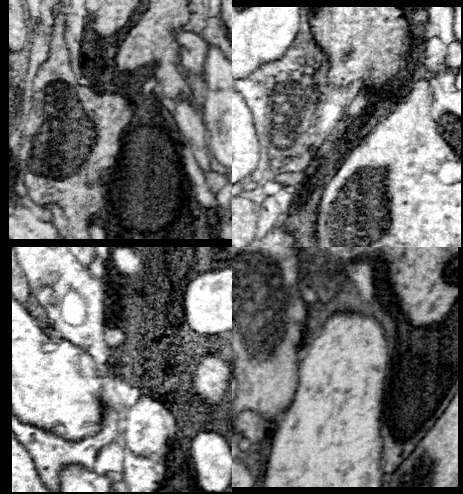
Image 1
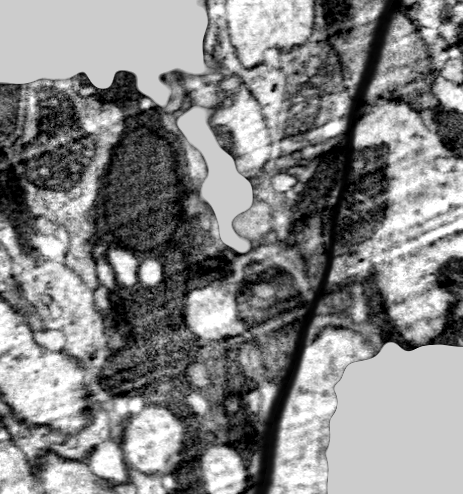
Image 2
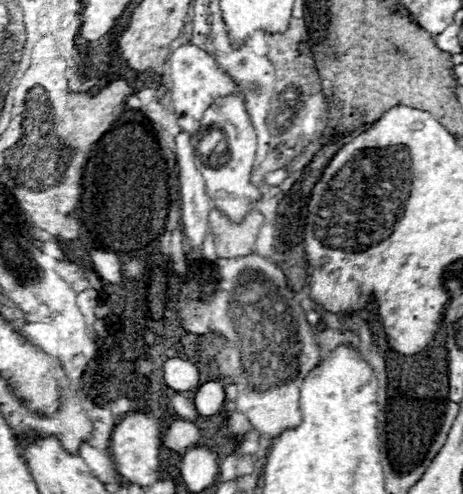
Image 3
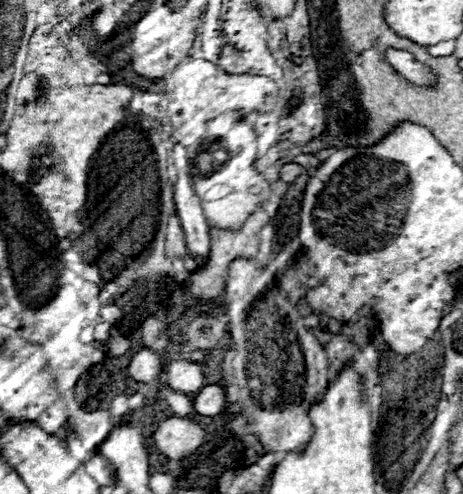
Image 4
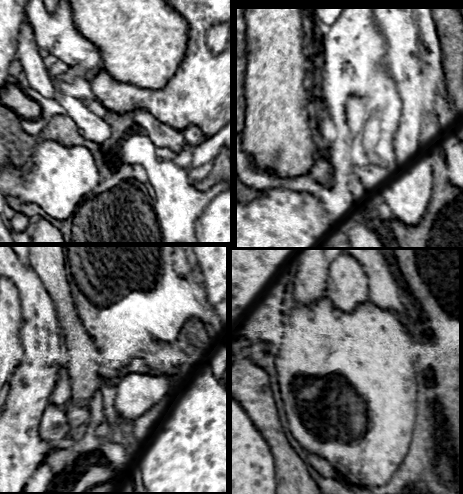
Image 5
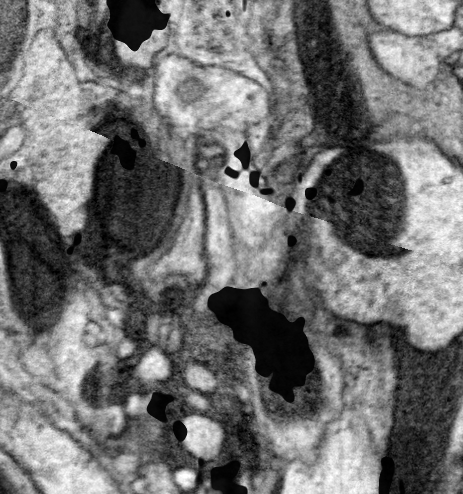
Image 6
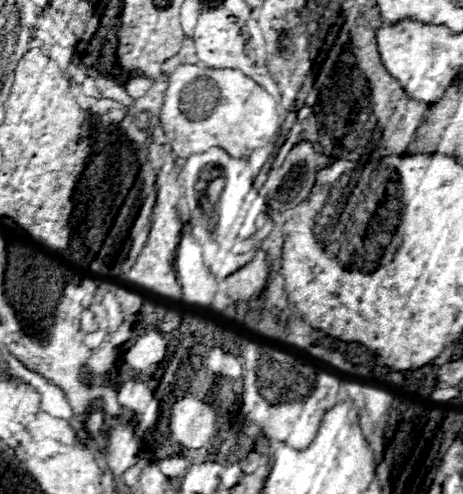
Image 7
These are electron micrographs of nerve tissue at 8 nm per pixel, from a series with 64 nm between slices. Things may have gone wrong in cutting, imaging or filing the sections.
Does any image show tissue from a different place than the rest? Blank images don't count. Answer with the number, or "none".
5

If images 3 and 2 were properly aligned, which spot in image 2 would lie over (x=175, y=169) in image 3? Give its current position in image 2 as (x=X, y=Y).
(x=185, y=172)

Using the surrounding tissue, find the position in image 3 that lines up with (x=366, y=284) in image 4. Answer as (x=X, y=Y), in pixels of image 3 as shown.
(x=364, y=286)

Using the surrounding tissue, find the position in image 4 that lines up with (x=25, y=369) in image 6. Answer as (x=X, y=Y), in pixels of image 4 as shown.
(x=19, y=369)

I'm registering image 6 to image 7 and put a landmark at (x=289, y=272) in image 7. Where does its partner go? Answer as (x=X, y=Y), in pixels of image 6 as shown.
(x=310, y=259)

